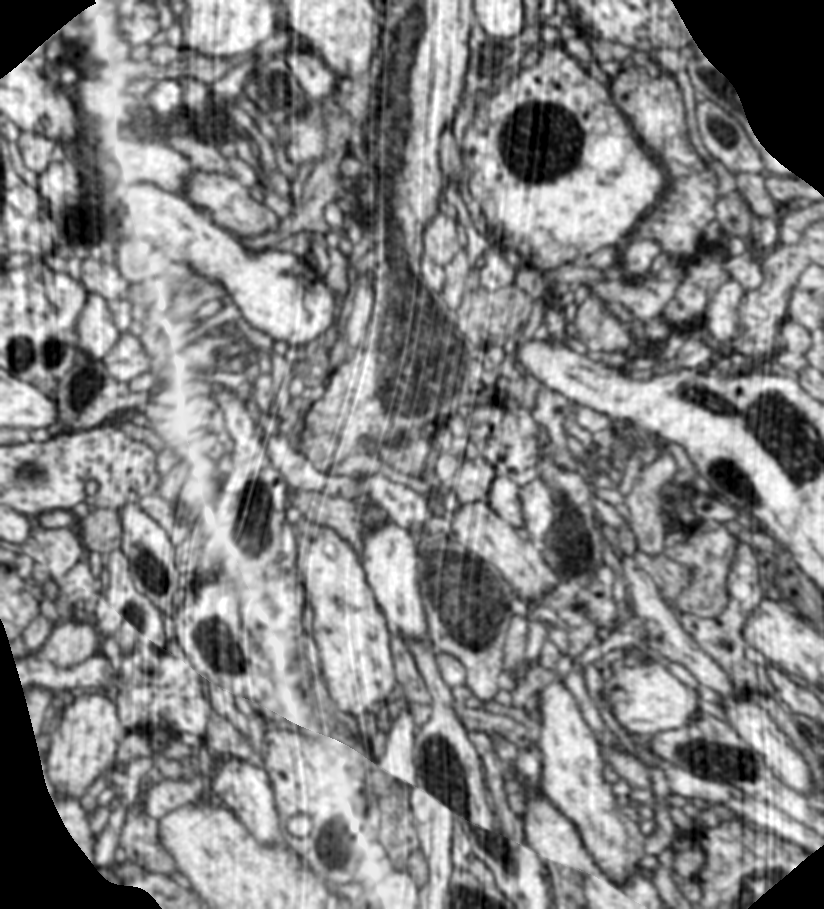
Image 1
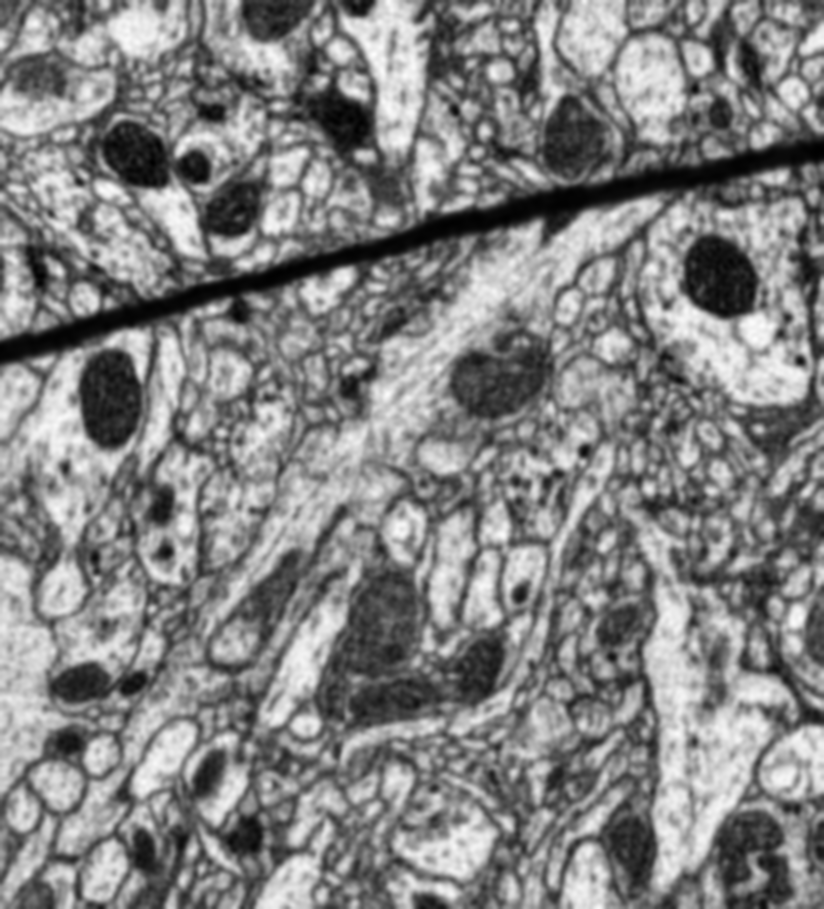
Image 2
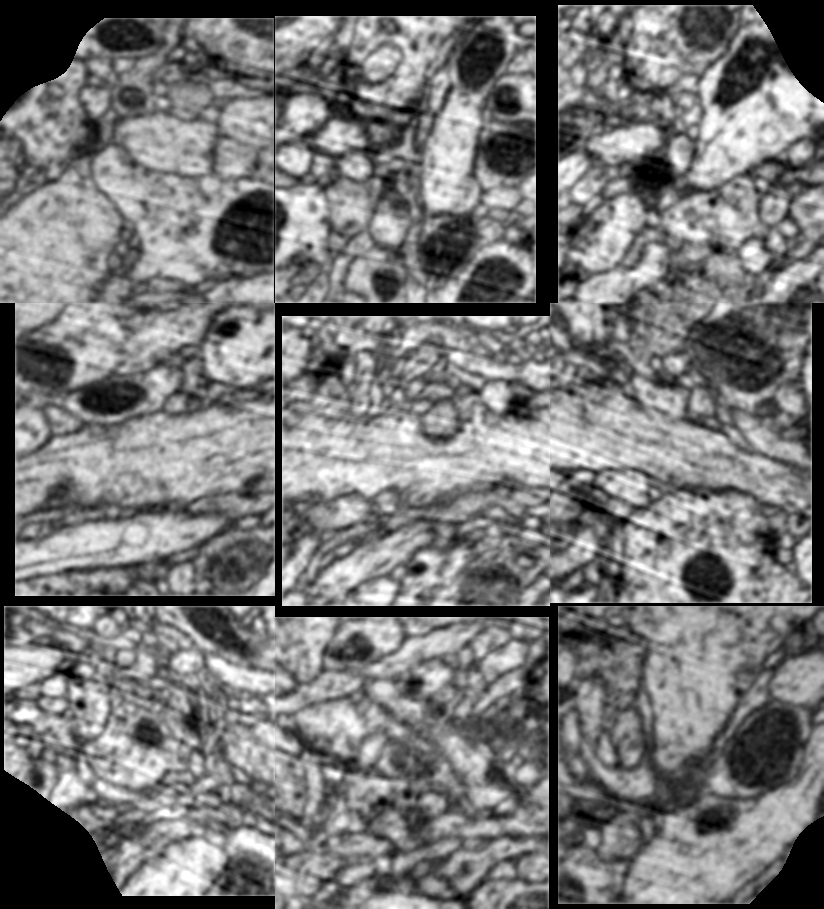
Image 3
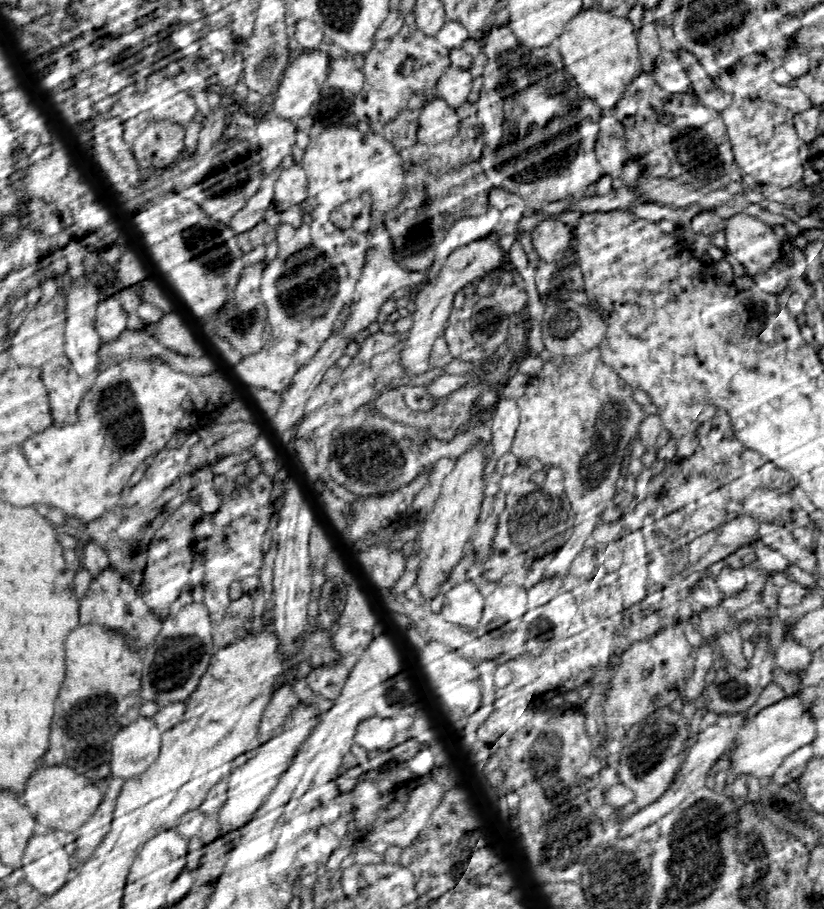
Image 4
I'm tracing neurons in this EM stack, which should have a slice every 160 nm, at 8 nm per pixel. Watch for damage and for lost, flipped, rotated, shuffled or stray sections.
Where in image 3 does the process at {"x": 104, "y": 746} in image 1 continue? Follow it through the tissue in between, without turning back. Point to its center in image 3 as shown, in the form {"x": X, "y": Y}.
{"x": 158, "y": 142}

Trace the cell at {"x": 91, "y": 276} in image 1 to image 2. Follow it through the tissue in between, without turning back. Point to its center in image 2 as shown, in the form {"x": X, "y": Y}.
{"x": 317, "y": 180}

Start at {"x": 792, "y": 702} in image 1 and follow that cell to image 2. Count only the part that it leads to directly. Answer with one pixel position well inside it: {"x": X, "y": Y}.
{"x": 590, "y": 825}

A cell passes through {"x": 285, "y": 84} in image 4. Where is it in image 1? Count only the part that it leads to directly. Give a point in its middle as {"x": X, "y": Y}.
{"x": 97, "y": 335}

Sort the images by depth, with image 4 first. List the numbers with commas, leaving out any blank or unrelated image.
4, 3, 2, 1

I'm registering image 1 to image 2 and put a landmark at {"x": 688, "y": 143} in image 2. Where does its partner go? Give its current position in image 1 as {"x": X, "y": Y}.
{"x": 385, "y": 14}

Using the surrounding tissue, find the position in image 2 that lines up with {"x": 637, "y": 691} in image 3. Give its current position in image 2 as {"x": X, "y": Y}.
{"x": 749, "y": 423}

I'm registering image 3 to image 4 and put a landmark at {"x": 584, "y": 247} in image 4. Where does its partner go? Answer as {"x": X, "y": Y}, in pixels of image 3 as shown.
{"x": 703, "y": 452}

